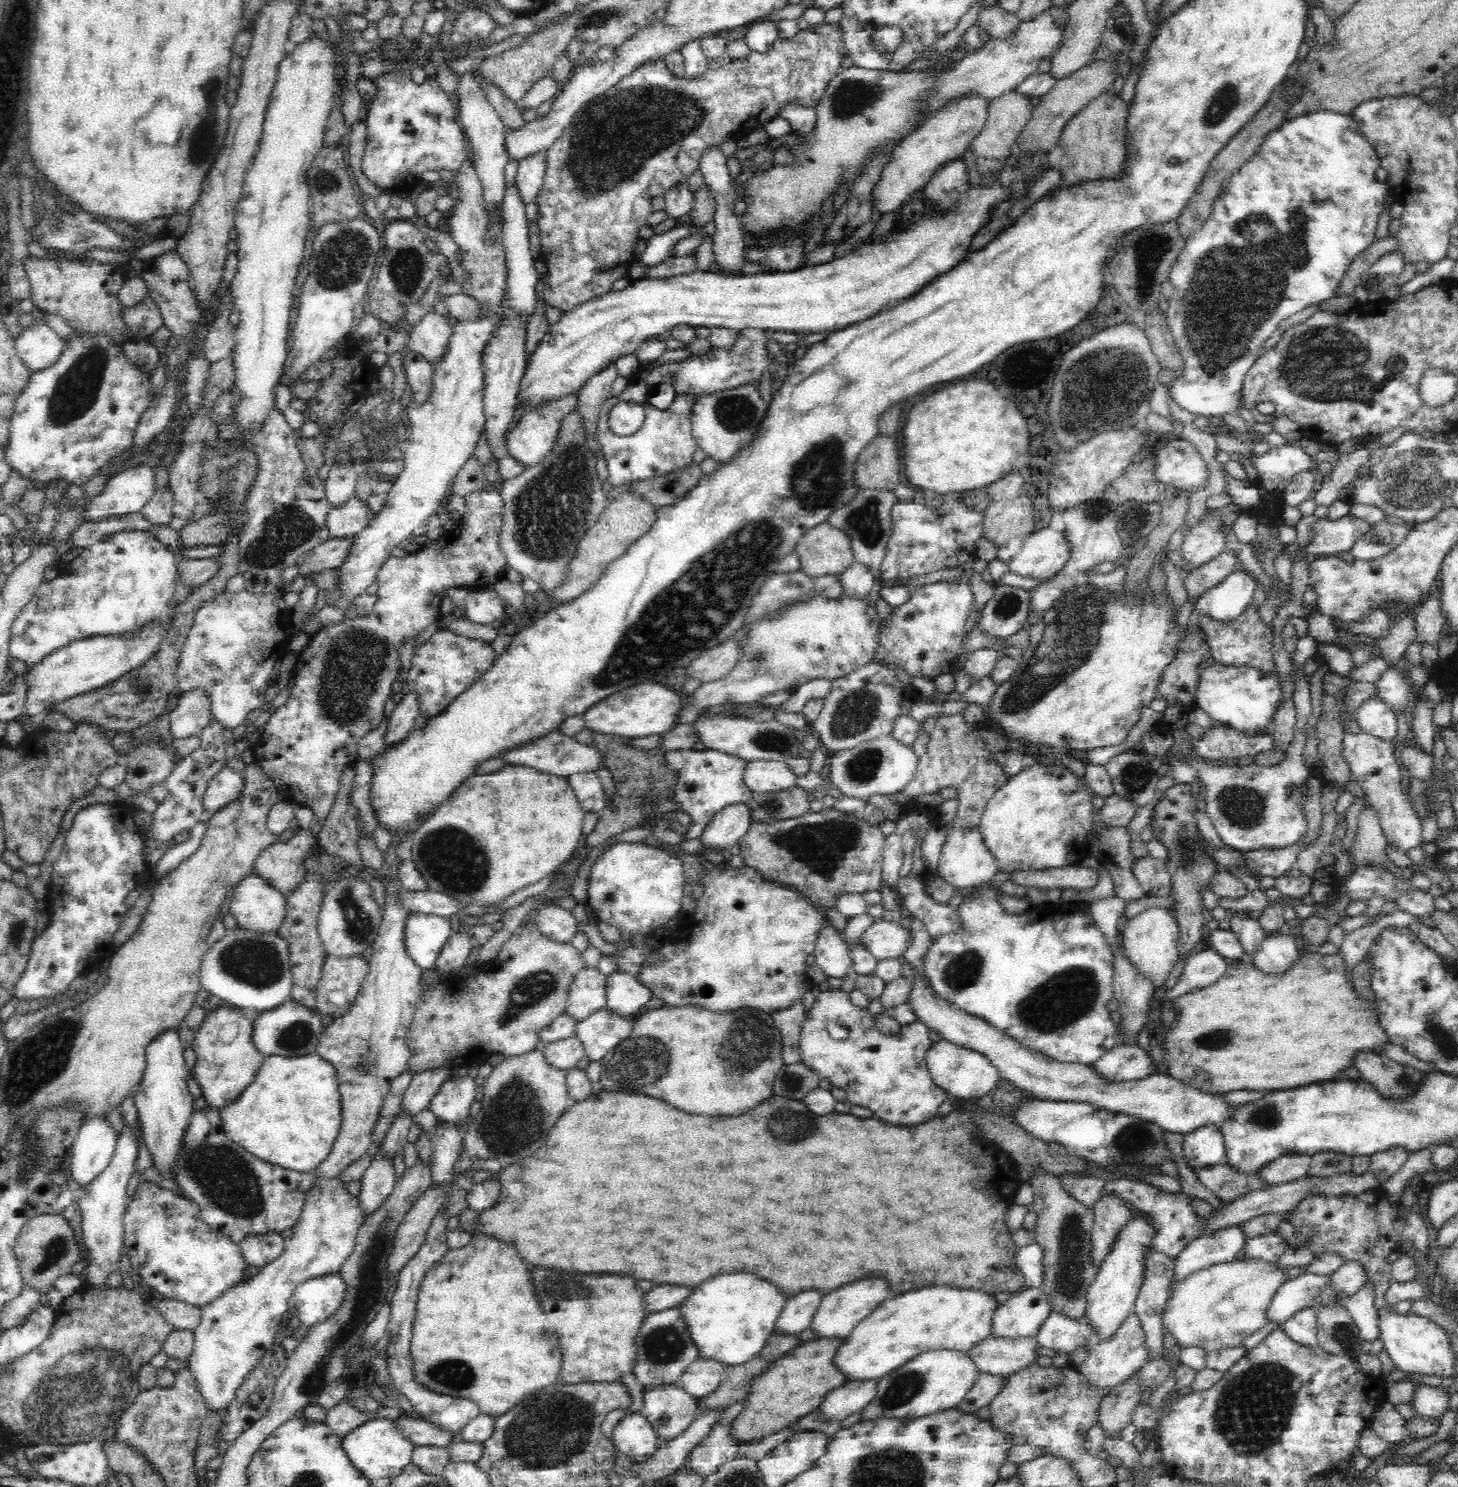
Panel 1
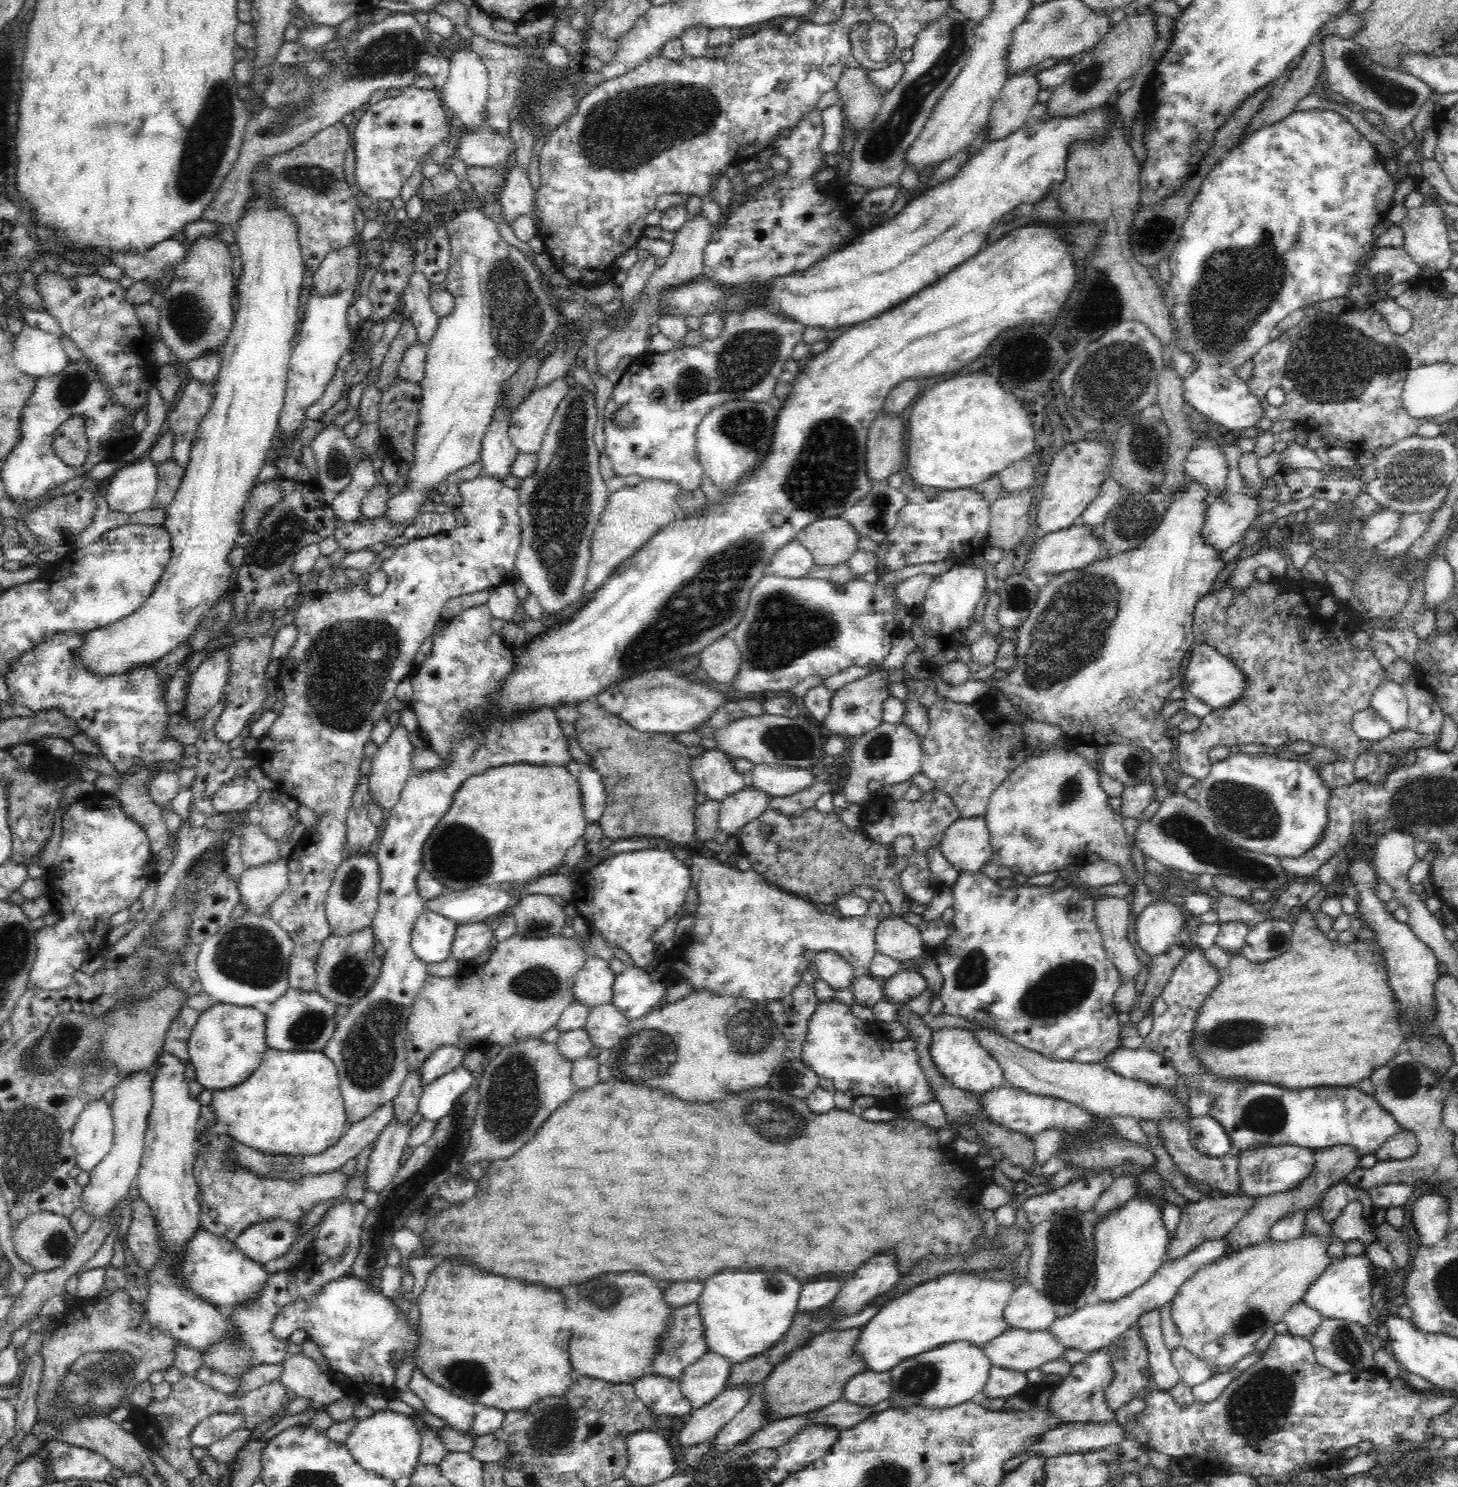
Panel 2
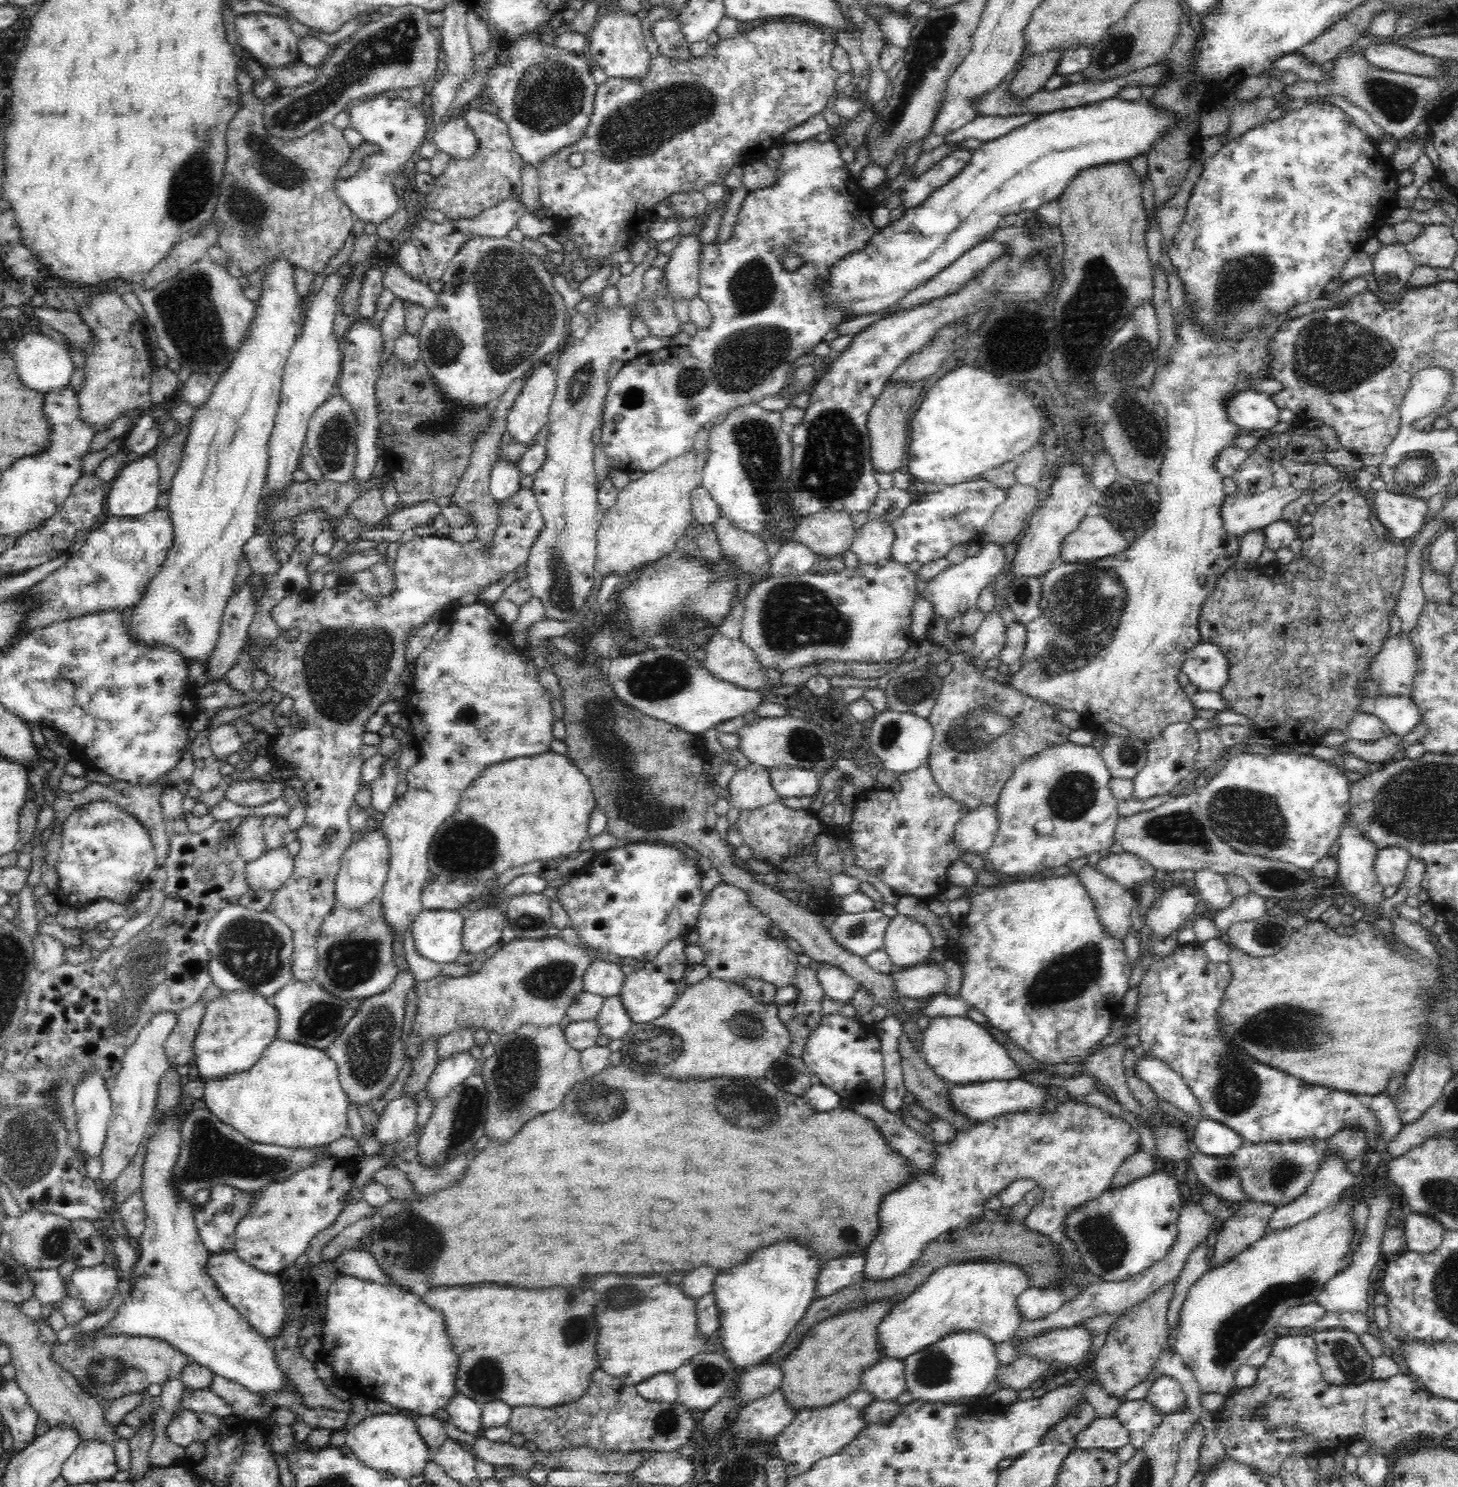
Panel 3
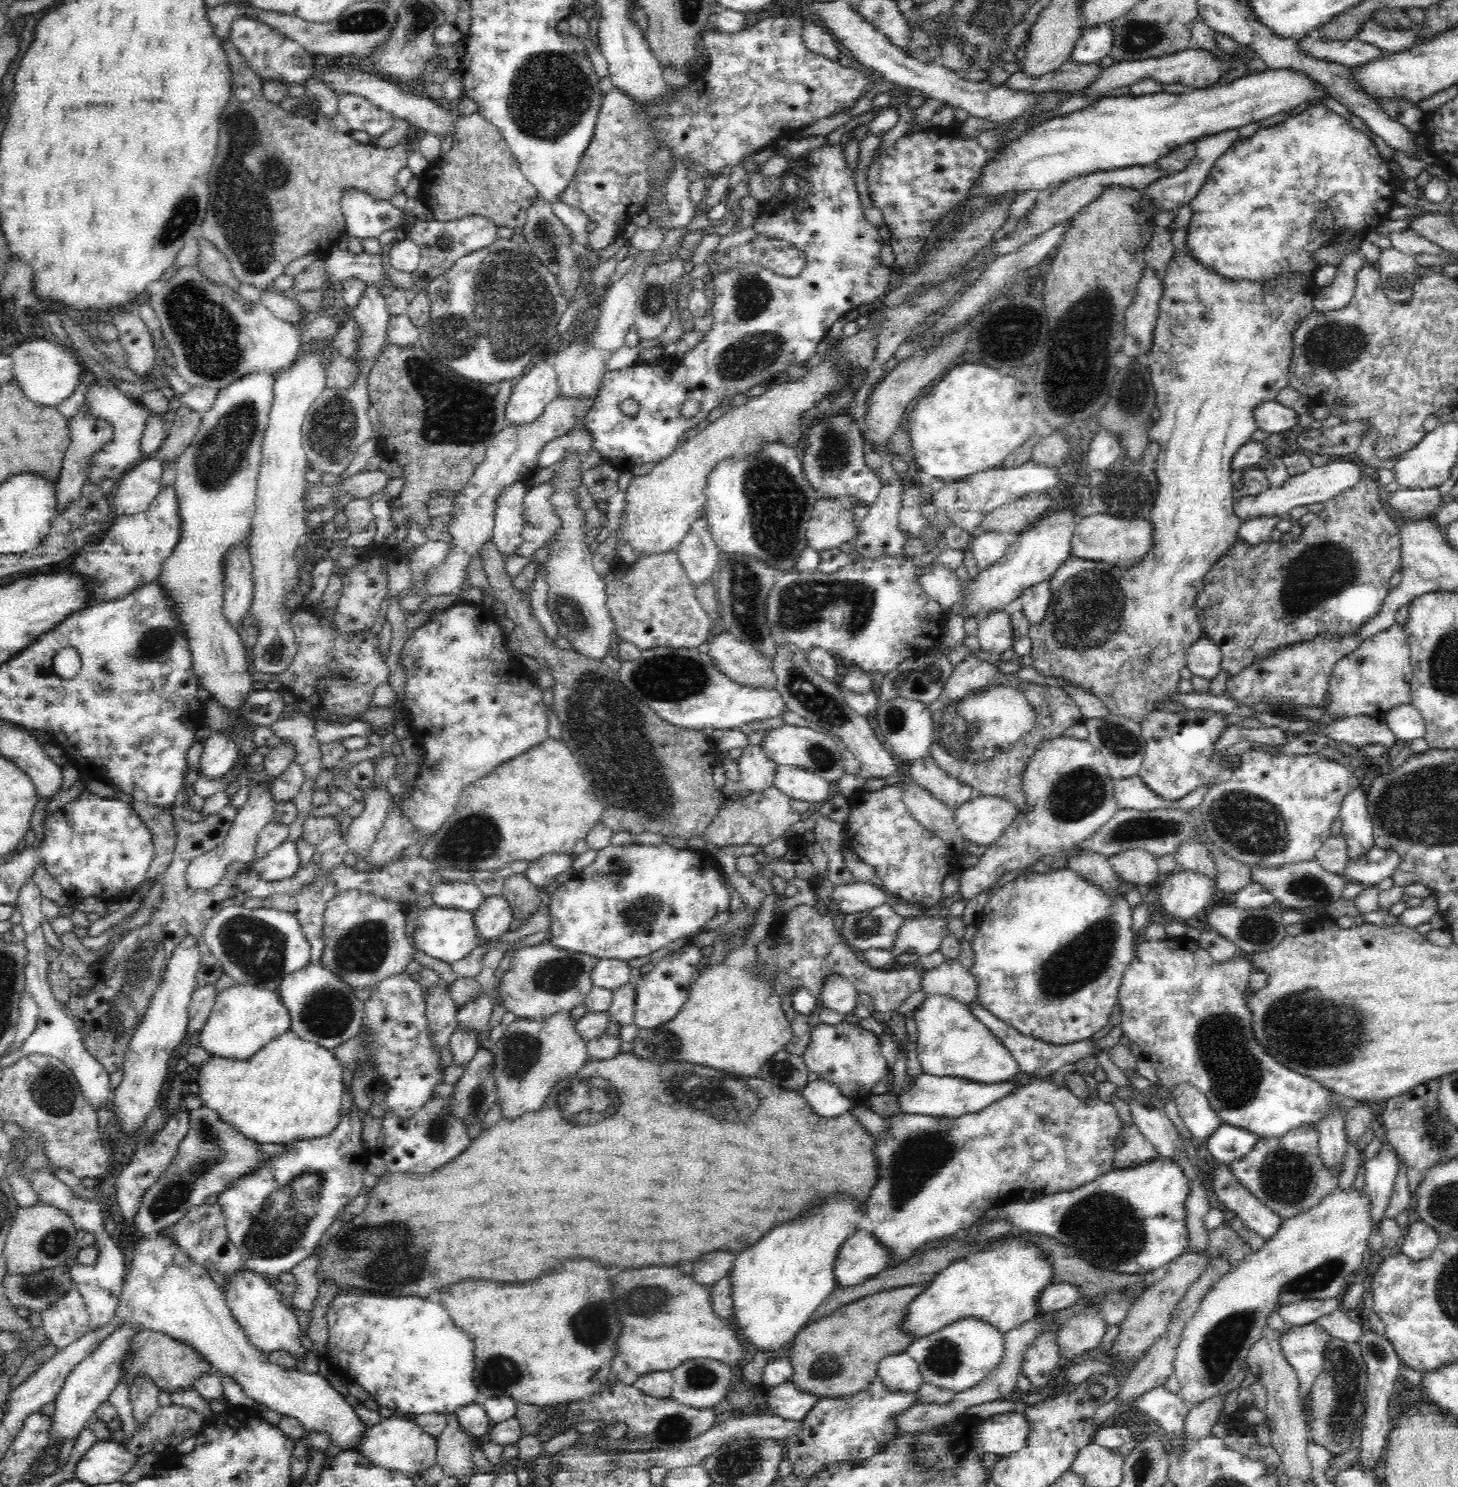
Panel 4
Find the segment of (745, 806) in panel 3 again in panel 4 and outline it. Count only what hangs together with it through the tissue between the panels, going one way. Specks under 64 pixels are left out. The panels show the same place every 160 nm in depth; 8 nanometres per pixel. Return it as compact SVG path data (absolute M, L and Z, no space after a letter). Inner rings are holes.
M762 744L743 748L738 759L739 788L761 793L773 786L777 764L763 751Z

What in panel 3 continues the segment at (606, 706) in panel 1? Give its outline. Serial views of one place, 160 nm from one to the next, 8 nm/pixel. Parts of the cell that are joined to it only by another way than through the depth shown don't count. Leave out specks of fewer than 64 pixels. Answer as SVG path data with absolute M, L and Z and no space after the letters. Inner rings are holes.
M656 640L656 652L644 650L635 655L616 657L610 661L607 681L618 700L638 712L695 735L714 729L716 724L752 712L762 704L762 695L744 690L728 681L716 678L684 652L666 646L666 640Z

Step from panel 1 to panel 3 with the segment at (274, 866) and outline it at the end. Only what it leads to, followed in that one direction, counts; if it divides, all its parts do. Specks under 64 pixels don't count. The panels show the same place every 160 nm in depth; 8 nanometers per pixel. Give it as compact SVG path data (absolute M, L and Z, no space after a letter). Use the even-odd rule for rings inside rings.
M246 818L235 831L235 848L247 863L268 852L261 827L262 822L263 818Z

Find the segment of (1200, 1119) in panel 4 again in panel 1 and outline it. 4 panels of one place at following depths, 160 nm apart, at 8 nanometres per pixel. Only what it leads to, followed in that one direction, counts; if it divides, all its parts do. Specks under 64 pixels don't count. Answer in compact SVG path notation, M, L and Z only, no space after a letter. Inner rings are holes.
M1116 1045L1091 1065L1106 1081L1135 1081L1157 1074L1150 1054L1138 1045Z

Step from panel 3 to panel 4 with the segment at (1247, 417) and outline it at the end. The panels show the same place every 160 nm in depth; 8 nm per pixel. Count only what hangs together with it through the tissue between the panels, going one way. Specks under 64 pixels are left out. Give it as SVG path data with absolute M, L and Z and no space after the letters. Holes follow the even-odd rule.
M1275 400L1264 401L1254 412L1257 428L1268 435L1284 432L1299 422L1296 413Z

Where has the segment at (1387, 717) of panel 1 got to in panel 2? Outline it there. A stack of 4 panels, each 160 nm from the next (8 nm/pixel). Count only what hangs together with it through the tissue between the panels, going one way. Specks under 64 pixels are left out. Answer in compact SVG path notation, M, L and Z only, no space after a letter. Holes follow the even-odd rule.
M1372 705L1367 709L1356 712L1351 725L1363 742L1375 743L1388 738L1388 736L1393 733L1390 723L1384 720L1384 718L1372 708Z

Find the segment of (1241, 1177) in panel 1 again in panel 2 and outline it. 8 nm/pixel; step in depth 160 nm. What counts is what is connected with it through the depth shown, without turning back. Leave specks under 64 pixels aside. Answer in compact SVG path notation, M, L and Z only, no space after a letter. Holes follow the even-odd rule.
M1162 1119L1157 1122L1158 1130L1161 1130L1163 1140L1165 1140L1165 1149L1173 1158L1173 1161L1179 1166L1179 1170L1190 1180L1195 1182L1212 1195L1228 1194L1232 1195L1242 1193L1241 1180L1239 1175L1239 1154L1234 1147L1231 1147L1226 1154L1214 1159L1210 1155L1200 1153L1192 1147L1189 1141L1189 1125L1180 1123L1178 1119Z

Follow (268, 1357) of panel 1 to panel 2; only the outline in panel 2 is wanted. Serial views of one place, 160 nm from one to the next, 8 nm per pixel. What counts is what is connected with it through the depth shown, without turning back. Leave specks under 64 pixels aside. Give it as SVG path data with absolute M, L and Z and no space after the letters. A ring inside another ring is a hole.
M220 1412L218 1415L212 1415L202 1420L193 1429L189 1440L195 1447L206 1448L218 1440L228 1438L236 1430L246 1429L248 1429L248 1425L246 1425L246 1419L241 1412Z

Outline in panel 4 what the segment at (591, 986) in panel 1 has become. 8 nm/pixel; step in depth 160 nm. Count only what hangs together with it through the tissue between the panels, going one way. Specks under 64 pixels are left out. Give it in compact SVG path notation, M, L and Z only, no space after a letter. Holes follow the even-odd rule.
M598 959L591 970L592 986L609 991L620 988L629 982L630 969L625 960Z

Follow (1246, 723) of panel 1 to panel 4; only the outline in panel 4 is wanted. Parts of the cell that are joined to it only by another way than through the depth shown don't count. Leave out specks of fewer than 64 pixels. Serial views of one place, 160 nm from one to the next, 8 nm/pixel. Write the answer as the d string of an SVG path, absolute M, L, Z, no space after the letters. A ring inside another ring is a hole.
M1202 637L1186 651L1186 668L1194 676L1212 681L1221 671L1221 652L1212 639Z

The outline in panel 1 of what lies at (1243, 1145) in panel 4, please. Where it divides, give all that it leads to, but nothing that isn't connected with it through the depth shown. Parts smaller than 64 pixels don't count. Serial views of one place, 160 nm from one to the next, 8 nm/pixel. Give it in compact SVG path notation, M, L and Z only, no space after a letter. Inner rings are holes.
M1204 1125L1184 1135L1182 1157L1193 1172L1200 1167L1223 1165L1227 1158L1221 1130L1216 1125Z

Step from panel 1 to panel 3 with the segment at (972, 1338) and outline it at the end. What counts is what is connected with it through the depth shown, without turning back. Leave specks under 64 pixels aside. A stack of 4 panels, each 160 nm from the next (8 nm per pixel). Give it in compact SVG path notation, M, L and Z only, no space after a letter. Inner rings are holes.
M967 1261L936 1269L911 1296L894 1304L879 1325L883 1359L904 1360L950 1333L978 1332L995 1344L1011 1340L1023 1322L1015 1301L1027 1287L1027 1273L1007 1262Z

